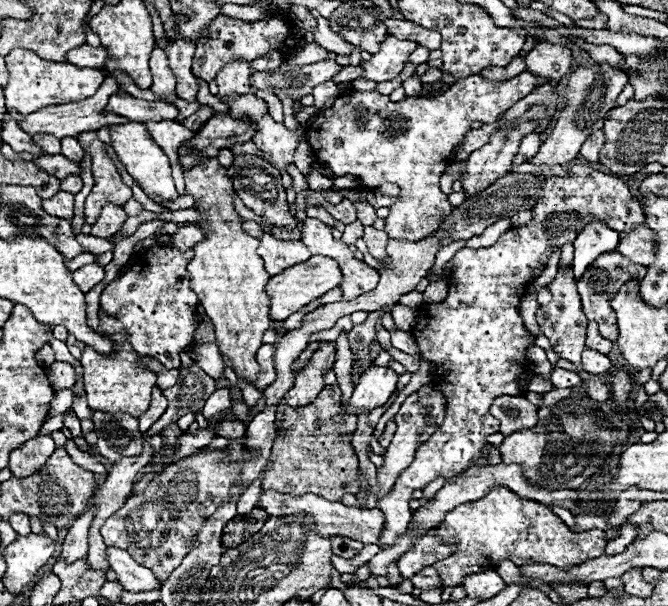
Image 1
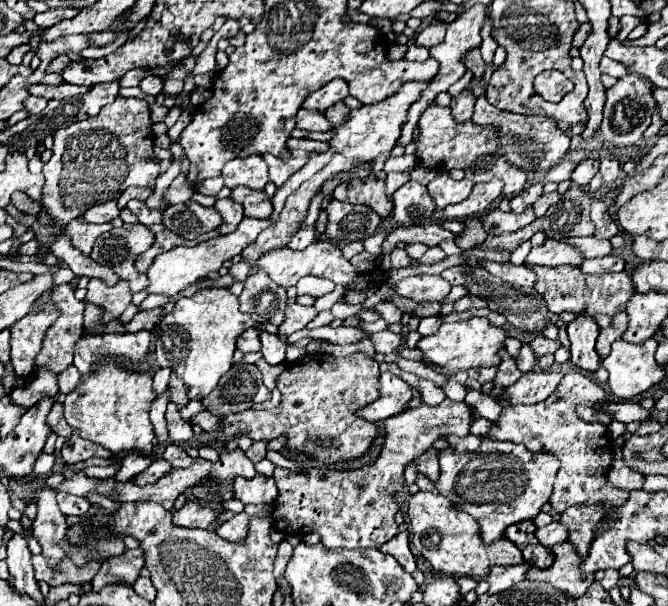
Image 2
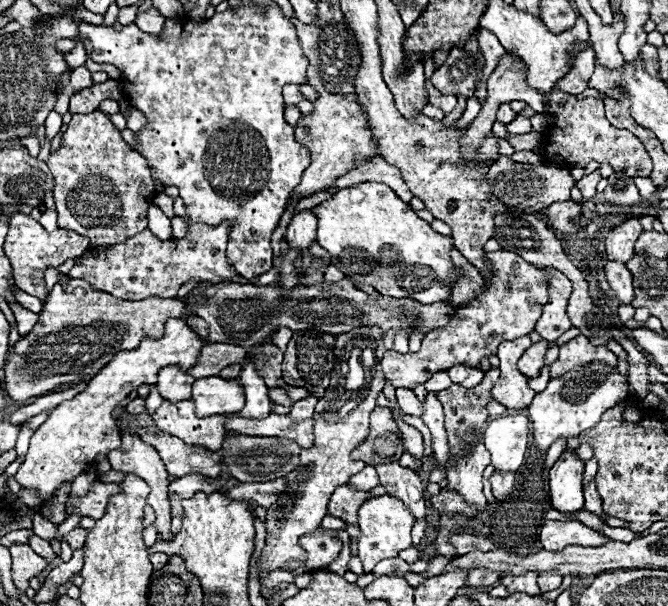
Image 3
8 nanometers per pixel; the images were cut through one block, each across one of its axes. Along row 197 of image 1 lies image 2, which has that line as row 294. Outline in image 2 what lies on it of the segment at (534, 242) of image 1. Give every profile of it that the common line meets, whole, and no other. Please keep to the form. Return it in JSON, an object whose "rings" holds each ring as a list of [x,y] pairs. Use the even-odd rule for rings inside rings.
{"rings":[[[532,266],[538,280],[534,290],[546,298],[548,310],[554,314],[562,312],[574,312],[574,314],[608,314],[614,316],[614,312],[620,312],[626,308],[628,298],[636,292],[630,276],[626,272],[606,272],[606,274],[582,274],[576,266],[558,266],[558,268],[542,268]]]}

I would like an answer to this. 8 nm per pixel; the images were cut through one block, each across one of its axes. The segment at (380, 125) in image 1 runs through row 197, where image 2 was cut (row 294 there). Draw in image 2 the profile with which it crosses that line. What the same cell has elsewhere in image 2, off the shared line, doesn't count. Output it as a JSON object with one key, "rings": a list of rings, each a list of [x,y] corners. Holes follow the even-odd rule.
{"rings":[[[418,274],[404,278],[395,290],[400,292],[400,296],[412,298],[414,302],[442,302],[450,292],[450,284],[442,276]]]}

